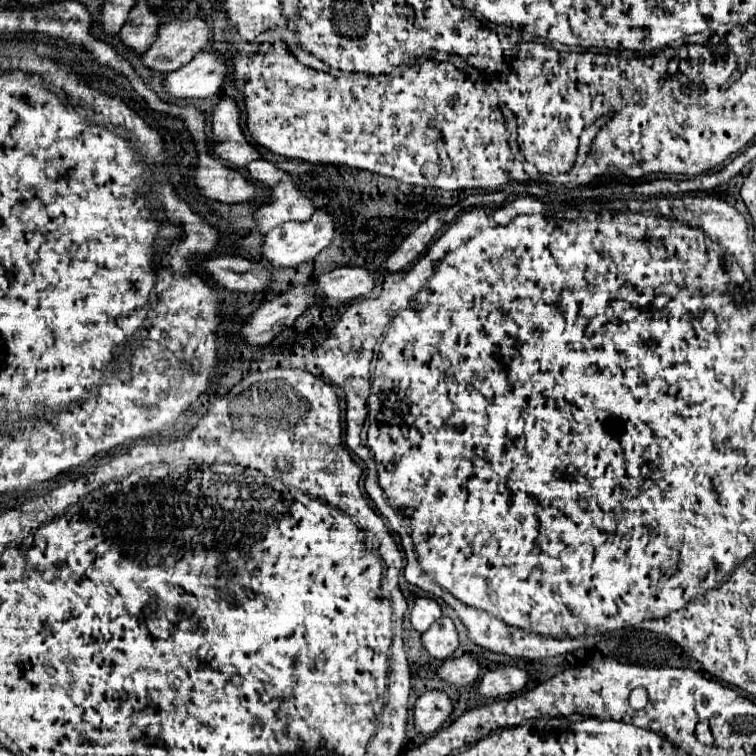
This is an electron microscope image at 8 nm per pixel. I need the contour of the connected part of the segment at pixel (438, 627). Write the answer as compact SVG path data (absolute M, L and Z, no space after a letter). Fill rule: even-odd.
M442 616L440 620L436 620L428 632L422 634L420 638L422 646L428 650L430 656L438 658L438 660L446 660L454 654L454 650L458 648L458 632L454 628L454 622L446 616Z

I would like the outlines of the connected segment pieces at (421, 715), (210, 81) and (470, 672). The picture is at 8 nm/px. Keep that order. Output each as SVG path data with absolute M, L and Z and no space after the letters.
M442 690L424 692L414 704L414 728L416 734L432 736L448 720L452 712L452 700Z
M198 52L186 66L166 74L164 90L174 100L210 98L222 90L226 66L220 52Z
M470 656L450 658L436 670L436 676L440 680L454 684L454 686L474 684L478 680L478 674L480 674L480 664Z

